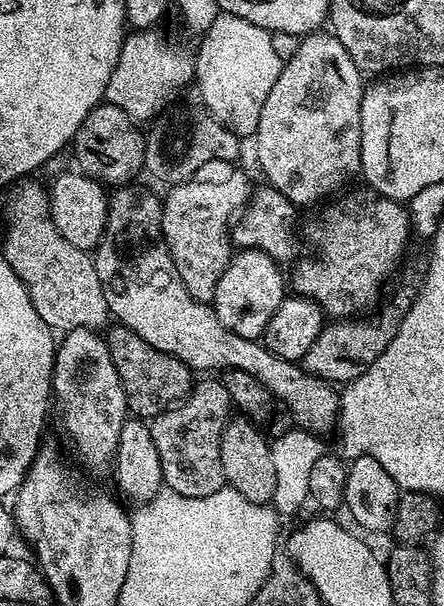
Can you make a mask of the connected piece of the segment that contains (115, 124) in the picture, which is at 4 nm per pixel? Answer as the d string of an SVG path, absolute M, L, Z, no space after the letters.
M97 104L80 122L80 130L76 130L72 141L74 160L79 169L103 186L126 186L138 175L143 175L145 169L145 148L147 137L143 130L120 106Z

